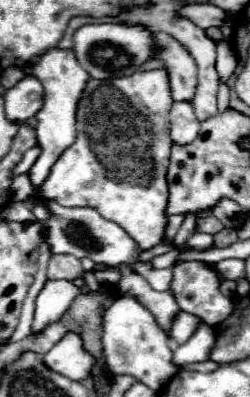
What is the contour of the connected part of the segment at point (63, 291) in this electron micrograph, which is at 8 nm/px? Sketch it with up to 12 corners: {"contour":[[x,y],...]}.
{"contour":[[46,281],[36,297],[32,331],[56,323],[80,289]]}

